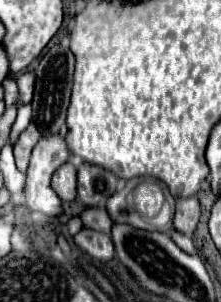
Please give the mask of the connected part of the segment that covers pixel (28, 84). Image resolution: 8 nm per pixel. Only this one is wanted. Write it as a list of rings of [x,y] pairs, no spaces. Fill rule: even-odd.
[[[31,71],[21,73],[17,77],[17,85],[19,85],[19,103],[31,103],[33,89],[35,89],[35,75]]]

